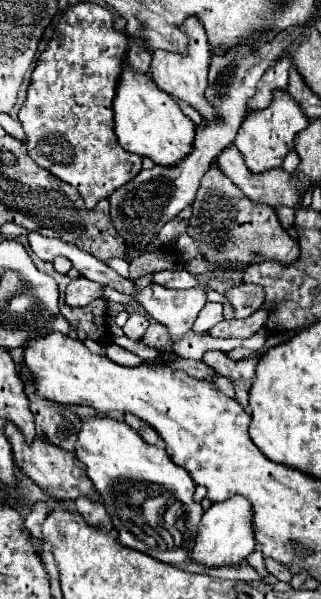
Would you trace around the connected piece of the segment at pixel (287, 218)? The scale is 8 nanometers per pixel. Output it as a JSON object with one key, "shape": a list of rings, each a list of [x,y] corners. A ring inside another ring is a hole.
{"shape":[[[276,207],[274,209],[276,215],[278,215],[278,221],[282,225],[282,229],[290,229],[294,225],[294,209],[292,207]]]}

